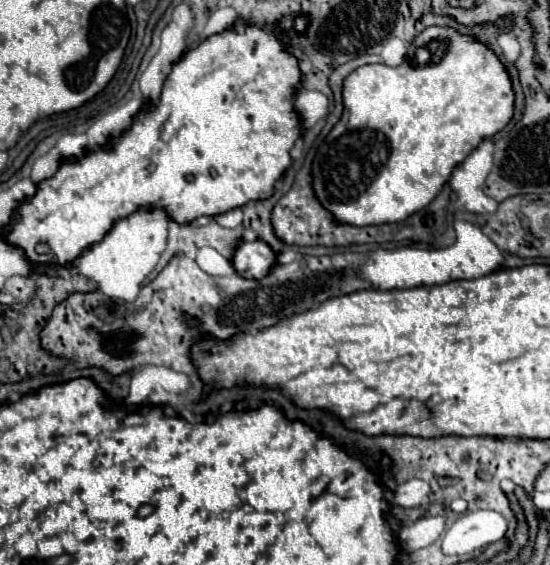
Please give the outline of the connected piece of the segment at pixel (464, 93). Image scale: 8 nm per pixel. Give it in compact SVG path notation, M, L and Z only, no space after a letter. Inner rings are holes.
M429 26L427 30L423 30L423 34L419 34L407 52L407 58L403 60L403 64L399 66L387 66L387 64L367 64L357 68L355 72L351 72L345 78L343 84L343 116L341 120L335 124L335 128L327 134L327 138L323 140L323 144L317 150L315 156L315 172L313 172L313 188L315 194L319 198L319 202L343 224L353 224L353 226L369 226L369 224L385 224L385 222L401 222L405 218L409 218L411 214L415 214L417 210L425 208L443 188L443 184L447 184L451 170L463 162L463 158L467 158L467 154L485 138L495 136L499 130L503 130L509 120L513 118L515 112L515 92L513 92L513 84L509 78L509 72L505 70L503 62L497 58L497 54L483 42L479 42L473 36L467 34L459 34L455 28L449 26Z

